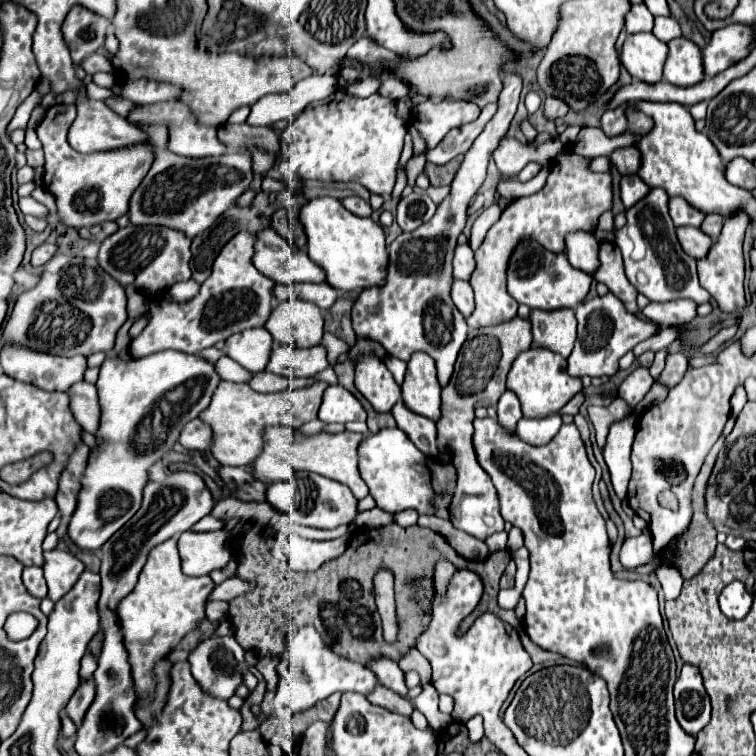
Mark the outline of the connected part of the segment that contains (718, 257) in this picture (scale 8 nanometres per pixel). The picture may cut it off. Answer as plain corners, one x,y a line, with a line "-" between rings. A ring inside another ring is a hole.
736,210
732,216
726,218
724,228
718,236
718,240
712,244
710,252
698,260
698,276
700,284
710,292
710,296
716,300
718,308
722,312
734,312
738,320
744,314
746,300
744,300
744,258
742,258
742,240
746,226
750,222
750,216
744,210

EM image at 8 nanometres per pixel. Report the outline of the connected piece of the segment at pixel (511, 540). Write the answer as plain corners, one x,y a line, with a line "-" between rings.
512,528
508,532
508,550
518,550
524,546
524,538
522,538
522,530
520,528

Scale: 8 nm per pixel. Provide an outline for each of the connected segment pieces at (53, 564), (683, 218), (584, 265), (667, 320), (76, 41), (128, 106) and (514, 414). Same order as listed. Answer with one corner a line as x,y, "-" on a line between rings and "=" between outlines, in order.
54,548
50,552
44,552
42,570
48,582
48,598
56,602
76,584
78,576
84,572
84,564
74,554
=
670,198
668,210
670,210
670,218
674,220
676,226
696,226
698,228
706,216
698,208
690,206
684,198
=
572,232
566,236
566,250
564,250
568,262
582,270
582,272
594,272
598,268
598,240
592,232
=
672,300
672,302
650,302
642,314
660,324
660,326
674,326
686,324
696,318
696,304
690,300
=
74,6
66,20
62,22
62,36
70,50
74,62
80,62
96,52
104,44
106,28
110,20
102,16
94,16
94,12
86,12
86,8
=
122,98
122,100
112,100
112,102
106,102
112,110
116,110
120,116
128,116
136,106
130,102
130,100
126,100
126,98
=
506,390
498,400
498,422
510,432
516,430
516,422
522,418
520,402
512,390

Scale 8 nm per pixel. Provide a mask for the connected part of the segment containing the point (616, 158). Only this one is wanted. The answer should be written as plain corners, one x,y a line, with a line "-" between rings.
616,148
610,154
610,162
614,164
614,168
620,174
636,174
638,164
640,164
640,156
636,148

